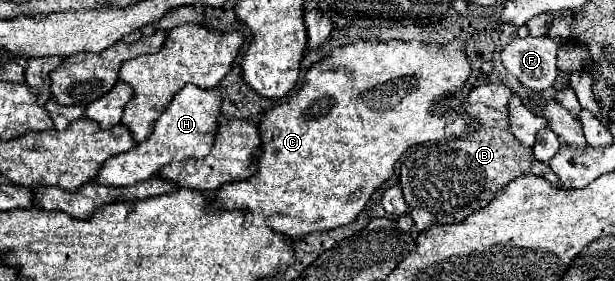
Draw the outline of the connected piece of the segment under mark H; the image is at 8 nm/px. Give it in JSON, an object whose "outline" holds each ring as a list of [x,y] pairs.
{"outline":[[[185,85],[175,95],[167,111],[155,121],[153,135],[147,141],[139,143],[137,149],[107,159],[105,167],[101,167],[95,181],[107,186],[129,186],[137,181],[151,179],[159,169],[169,165],[175,157],[185,161],[209,155],[219,127],[217,117],[221,115],[221,105],[223,105],[223,95],[219,89],[199,89],[197,85]]]}

